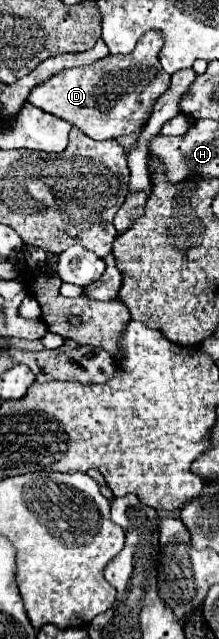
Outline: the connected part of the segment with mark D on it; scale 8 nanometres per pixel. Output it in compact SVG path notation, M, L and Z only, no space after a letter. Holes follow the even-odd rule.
M148 31L144 33L142 41L136 43L132 53L108 55L100 59L100 63L60 71L50 81L34 87L34 91L28 95L28 101L42 111L70 121L74 127L80 127L88 137L96 141L118 139L120 135L136 133L146 125L156 99L170 85L170 75L162 71L158 59L162 47L164 35L160 31ZM98 103L108 105L104 107Z

